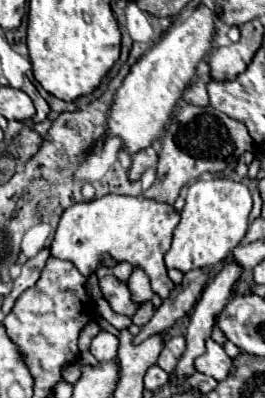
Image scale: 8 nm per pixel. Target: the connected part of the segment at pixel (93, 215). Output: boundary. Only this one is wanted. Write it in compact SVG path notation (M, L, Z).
M108 194L90 202L70 206L56 228L50 244L50 254L60 260L72 262L80 274L90 276L102 266L102 256L108 254L116 262L130 262L134 268L142 268L150 278L152 292L162 300L170 296L174 282L166 274L164 254L170 246L172 232L180 222L180 212L166 202Z

